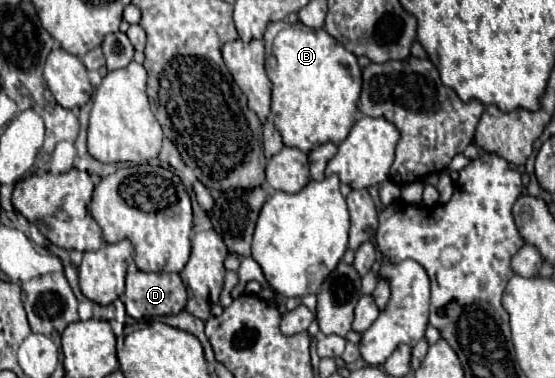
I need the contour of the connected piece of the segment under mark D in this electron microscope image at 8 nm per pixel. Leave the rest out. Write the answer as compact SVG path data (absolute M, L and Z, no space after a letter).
M132 268L126 276L122 302L134 320L178 314L186 306L186 286L178 274L146 274Z

